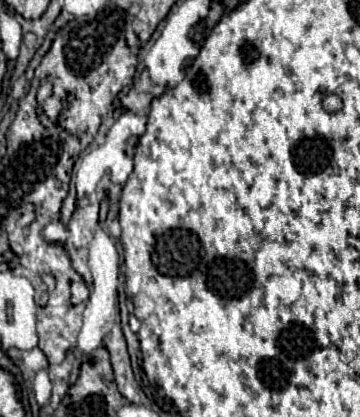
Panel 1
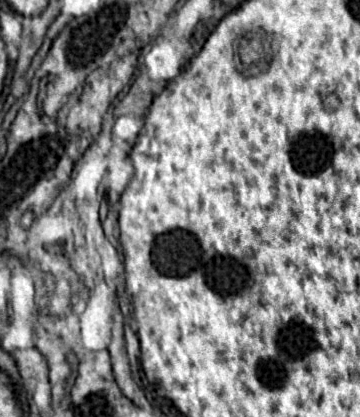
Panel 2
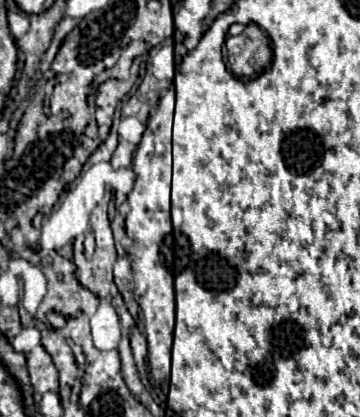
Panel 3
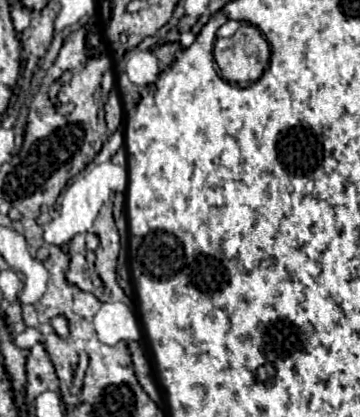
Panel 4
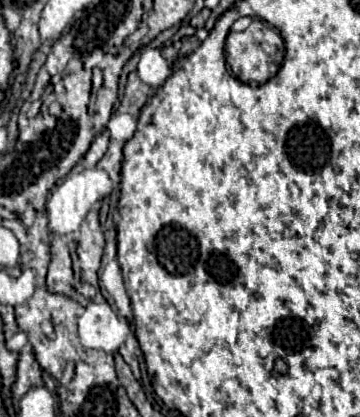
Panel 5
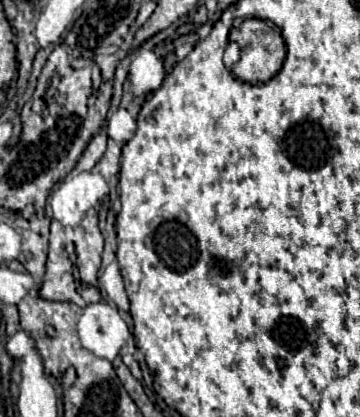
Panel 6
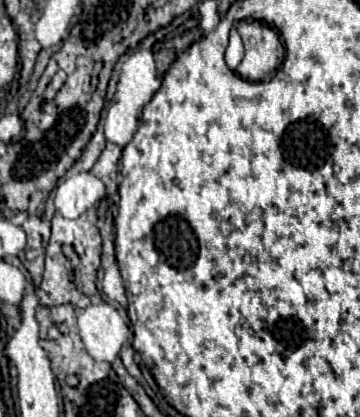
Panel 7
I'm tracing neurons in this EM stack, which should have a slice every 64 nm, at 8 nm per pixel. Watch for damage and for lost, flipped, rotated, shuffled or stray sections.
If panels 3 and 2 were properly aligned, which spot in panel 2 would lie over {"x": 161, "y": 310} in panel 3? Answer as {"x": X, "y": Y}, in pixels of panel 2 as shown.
{"x": 153, "y": 310}

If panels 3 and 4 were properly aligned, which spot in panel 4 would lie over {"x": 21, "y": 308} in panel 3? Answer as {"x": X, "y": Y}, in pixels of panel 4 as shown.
{"x": 20, "y": 306}

